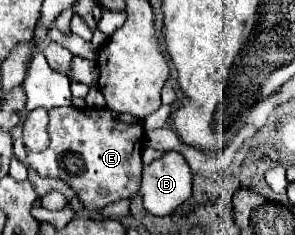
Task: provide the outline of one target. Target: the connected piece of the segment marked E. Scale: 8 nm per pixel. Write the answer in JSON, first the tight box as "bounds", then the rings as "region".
{"bounds":[25,107,143,209],"region":[[[55,107],[49,111],[49,137],[49,147],[39,153],[29,151],[25,163],[43,177],[59,177],[69,183],[87,209],[111,205],[139,191],[143,169],[141,119],[111,109]]]}

